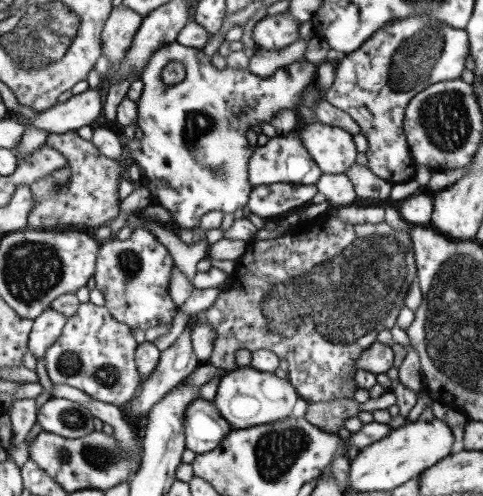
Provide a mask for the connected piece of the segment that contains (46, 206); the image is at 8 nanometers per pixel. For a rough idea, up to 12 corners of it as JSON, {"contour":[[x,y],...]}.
{"contour":[[76,131],[47,134],[69,180],[28,187],[26,229],[99,227],[117,216],[118,160]]}

